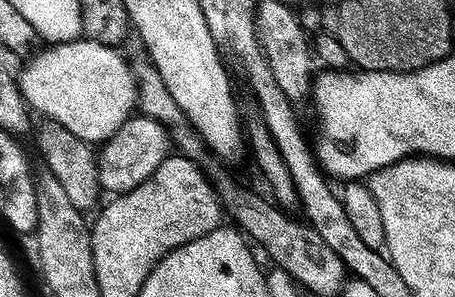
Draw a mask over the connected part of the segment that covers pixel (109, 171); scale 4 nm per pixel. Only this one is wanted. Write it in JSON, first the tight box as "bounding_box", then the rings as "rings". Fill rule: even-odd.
{"bounding_box":[96,116,173,196],"rings":[[[133,116],[128,118],[124,121],[122,126],[108,138],[107,142],[99,147],[96,168],[98,170],[98,180],[100,181],[101,191],[107,192],[112,196],[127,194],[128,191],[133,190],[135,186],[140,184],[142,180],[149,178],[154,172],[154,168],[158,168],[158,164],[160,164],[164,158],[169,157],[172,149],[173,141],[169,131],[166,129],[165,123],[145,116]]]}

